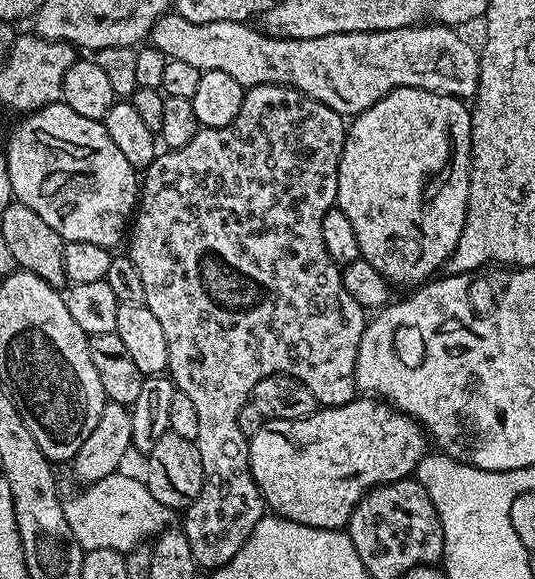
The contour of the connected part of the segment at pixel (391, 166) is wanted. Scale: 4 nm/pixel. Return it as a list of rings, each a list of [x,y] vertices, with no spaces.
[[[396,88],[391,94],[387,94],[379,102],[375,102],[375,106],[352,117],[345,133],[343,154],[339,158],[336,207],[341,208],[343,214],[347,214],[347,222],[351,222],[351,230],[355,230],[361,259],[371,262],[371,266],[375,266],[375,270],[379,270],[379,274],[383,274],[383,278],[388,280],[390,285],[413,284],[409,286],[420,286],[426,283],[430,277],[442,271],[445,261],[455,250],[455,246],[459,242],[459,234],[463,234],[465,215],[469,212],[469,167],[473,161],[472,125],[473,117],[464,99],[435,94],[431,90],[419,90],[418,88]]]

